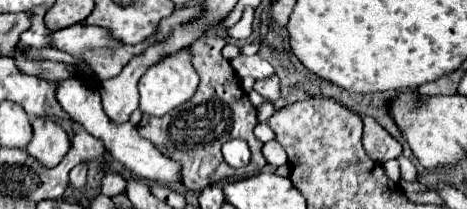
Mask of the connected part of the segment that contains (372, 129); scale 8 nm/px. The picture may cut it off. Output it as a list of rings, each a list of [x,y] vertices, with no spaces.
[[[364,119],[364,137],[362,137],[364,149],[370,155],[370,159],[384,163],[388,159],[396,159],[402,153],[402,145],[388,135],[374,119]]]

